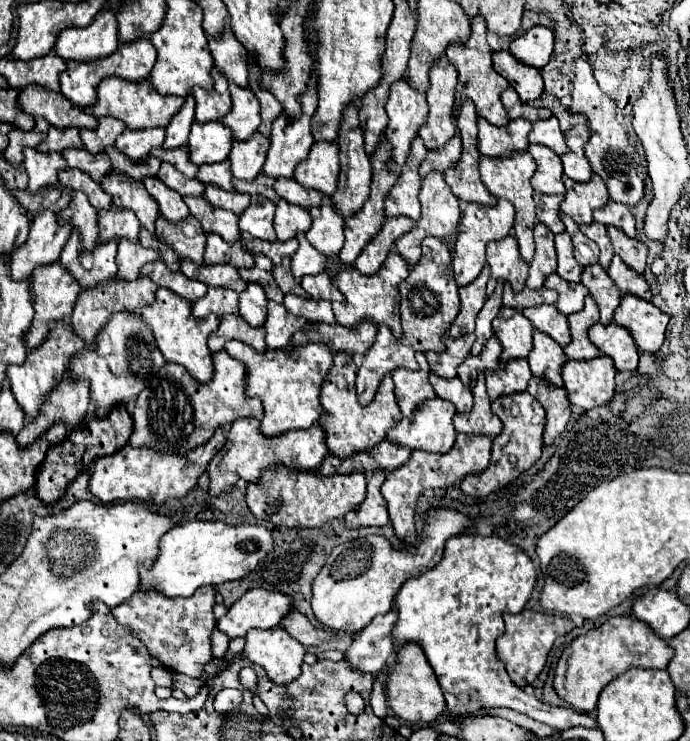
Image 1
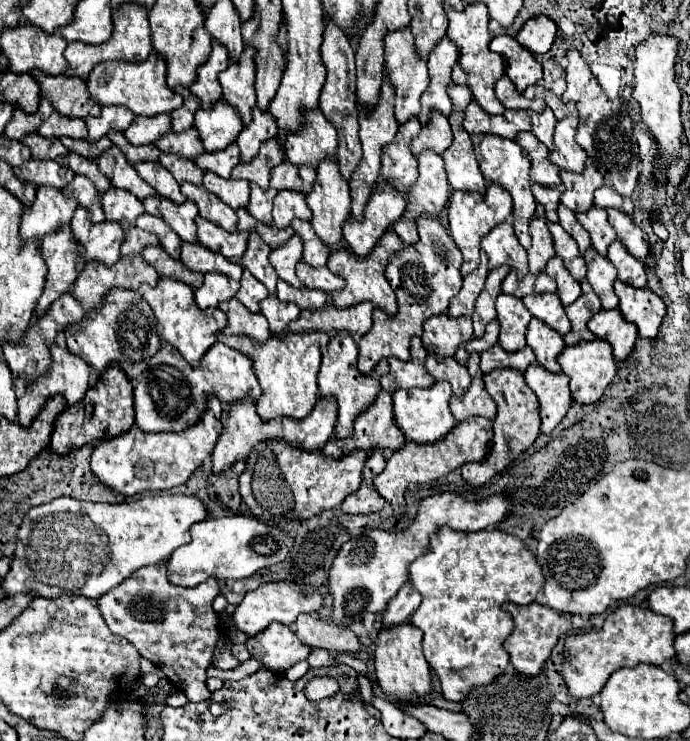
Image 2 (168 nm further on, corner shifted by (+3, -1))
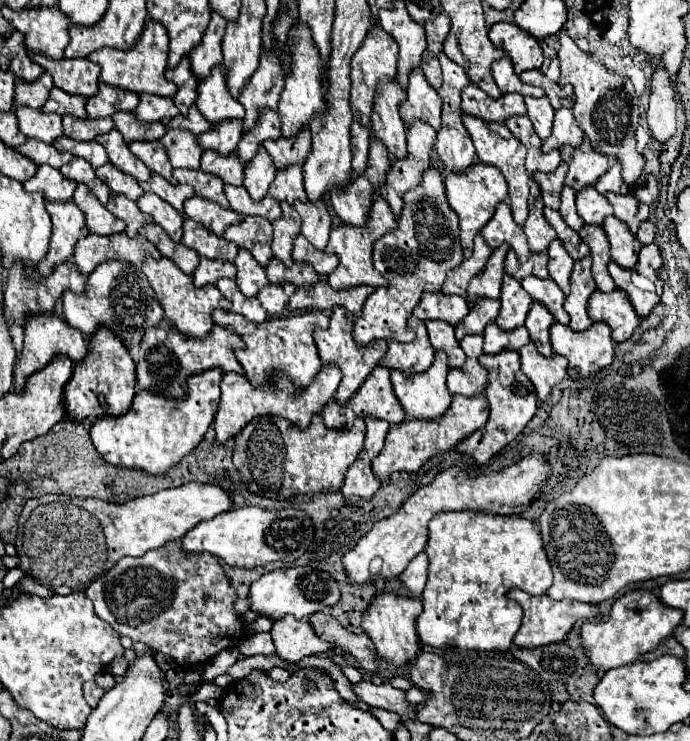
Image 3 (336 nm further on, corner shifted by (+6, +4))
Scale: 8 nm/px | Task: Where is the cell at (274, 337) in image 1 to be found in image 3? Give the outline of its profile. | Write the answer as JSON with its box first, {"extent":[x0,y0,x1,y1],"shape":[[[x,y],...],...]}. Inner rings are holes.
{"extent":[258,283,294,317],"shape":[[[284,283],[284,285],[266,285],[260,289],[258,293],[258,299],[262,303],[262,307],[268,311],[270,317],[276,317],[276,315],[282,315],[286,305],[288,305],[288,299],[290,295],[294,293],[294,285],[292,283]]]}

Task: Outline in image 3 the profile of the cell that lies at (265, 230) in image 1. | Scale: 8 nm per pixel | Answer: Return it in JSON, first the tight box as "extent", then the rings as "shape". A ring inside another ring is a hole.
{"extent":[244,147,276,201],"shape":[[[260,147],[254,159],[246,165],[246,177],[244,177],[244,187],[248,189],[254,201],[260,201],[268,193],[268,187],[274,181],[274,175],[276,175],[276,167],[272,157],[264,147]]]}

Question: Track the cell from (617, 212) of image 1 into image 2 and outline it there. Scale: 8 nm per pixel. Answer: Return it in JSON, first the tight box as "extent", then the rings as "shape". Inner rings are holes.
{"extent":[595,186,633,214],"shape":[[[603,186],[601,190],[597,190],[597,194],[595,194],[595,206],[597,208],[603,208],[603,210],[617,208],[617,210],[621,210],[625,214],[631,214],[633,212],[631,198],[625,198],[621,194],[617,194],[611,186]]]}

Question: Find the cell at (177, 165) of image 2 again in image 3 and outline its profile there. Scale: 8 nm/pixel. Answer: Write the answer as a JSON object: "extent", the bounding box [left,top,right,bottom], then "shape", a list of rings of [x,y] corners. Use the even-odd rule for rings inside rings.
{"extent":[160,129,202,169],"shape":[[[168,129],[166,135],[160,139],[160,143],[166,147],[172,167],[182,167],[182,169],[198,169],[200,167],[202,147],[198,145],[198,137],[194,137],[190,131]]]}

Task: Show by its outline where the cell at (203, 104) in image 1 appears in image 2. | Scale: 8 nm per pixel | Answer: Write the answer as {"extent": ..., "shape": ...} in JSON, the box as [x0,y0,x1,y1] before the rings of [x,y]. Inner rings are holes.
{"extent":[191,42,229,110],"shape":[[[213,42],[213,52],[209,60],[197,70],[197,82],[191,86],[191,92],[201,100],[203,110],[213,108],[213,104],[217,104],[223,98],[217,74],[227,66],[229,66],[229,56],[225,56],[225,50],[221,50],[217,42]]]}

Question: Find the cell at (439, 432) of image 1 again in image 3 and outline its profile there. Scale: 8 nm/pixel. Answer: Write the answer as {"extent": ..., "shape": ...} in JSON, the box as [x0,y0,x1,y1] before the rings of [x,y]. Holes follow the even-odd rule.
{"extent":[392,351,452,419],"shape":[[[444,351],[434,355],[434,363],[424,373],[392,371],[392,387],[408,417],[432,419],[446,413],[452,395],[446,387],[448,357]]]}

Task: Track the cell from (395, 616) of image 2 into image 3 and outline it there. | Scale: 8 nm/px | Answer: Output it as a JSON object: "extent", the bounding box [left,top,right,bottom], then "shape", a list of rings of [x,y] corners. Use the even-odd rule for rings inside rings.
{"extent":[400,553,428,595],"shape":[[[418,553],[410,563],[408,567],[402,571],[400,579],[404,581],[404,585],[410,589],[410,593],[414,595],[420,595],[424,585],[426,585],[426,579],[428,579],[428,557],[426,553]]]}

